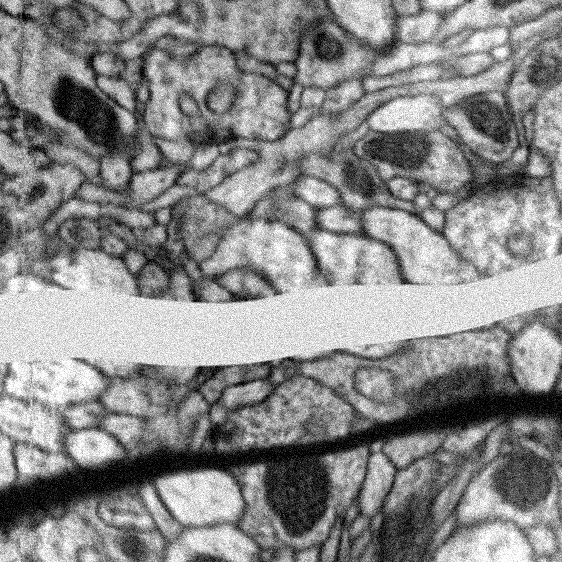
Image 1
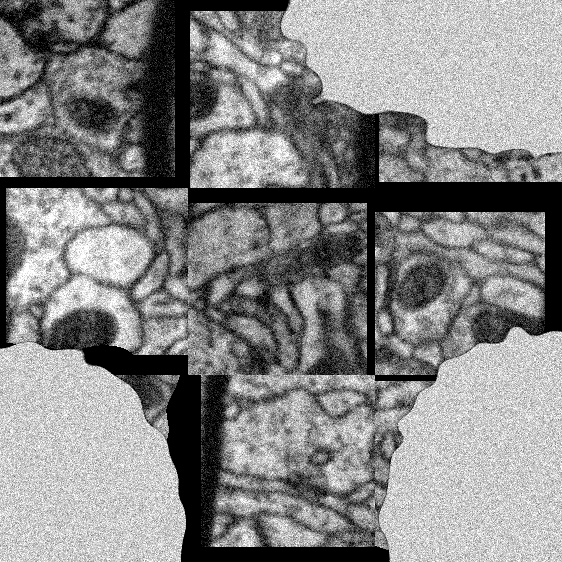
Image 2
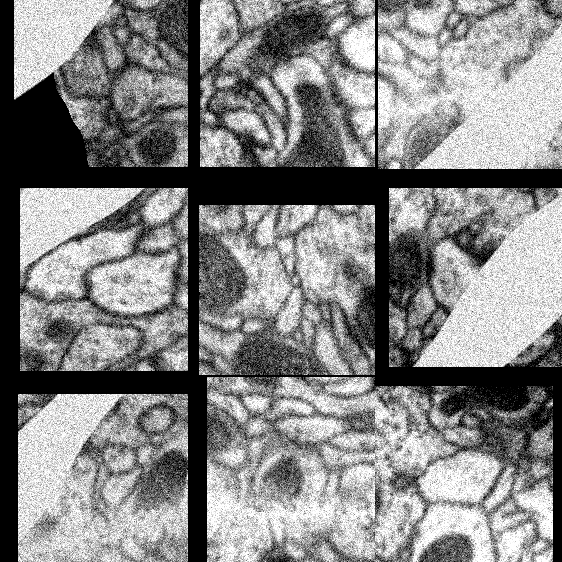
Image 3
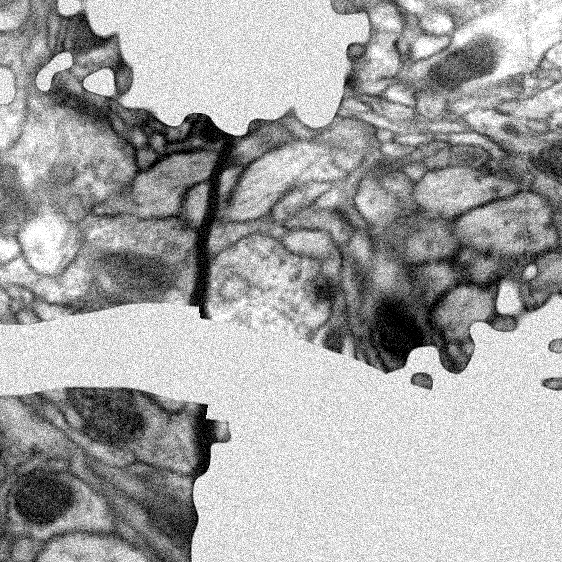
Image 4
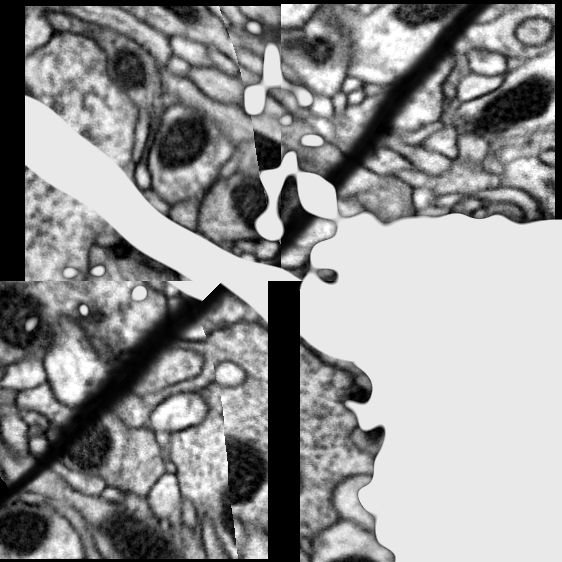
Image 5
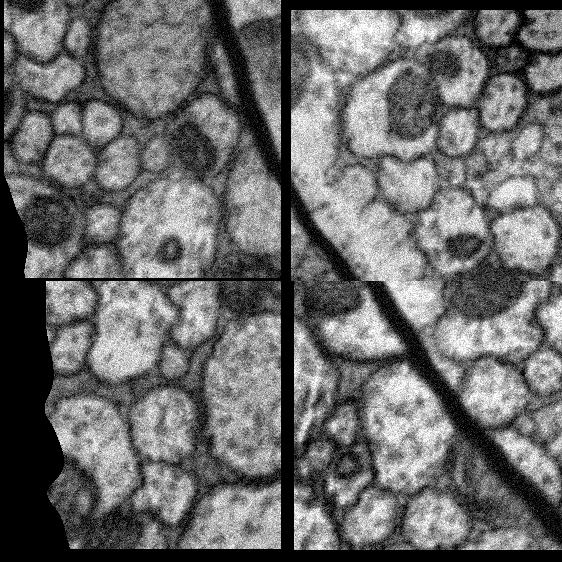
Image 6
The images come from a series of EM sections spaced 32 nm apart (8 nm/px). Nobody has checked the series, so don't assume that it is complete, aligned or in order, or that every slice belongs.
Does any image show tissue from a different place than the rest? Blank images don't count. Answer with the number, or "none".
6

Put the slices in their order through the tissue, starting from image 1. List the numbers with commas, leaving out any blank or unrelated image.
1, 4, 5, 2, 3

